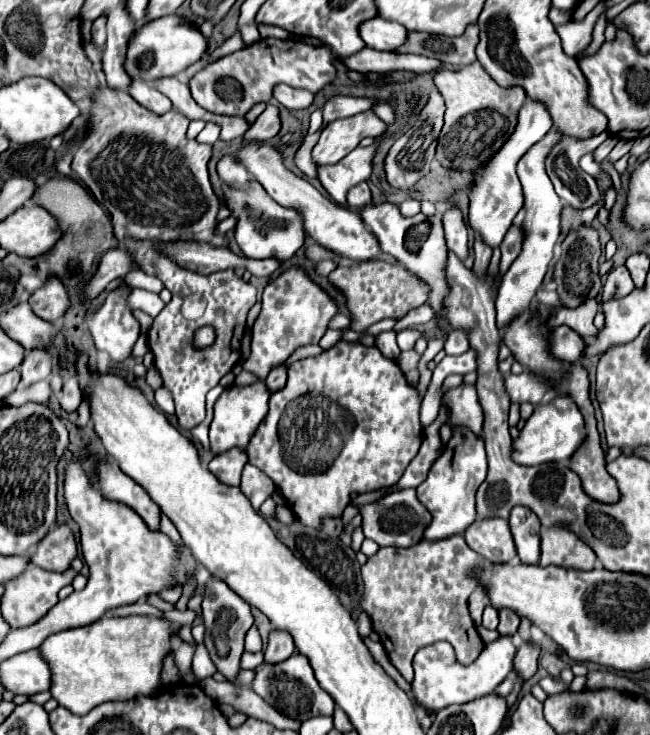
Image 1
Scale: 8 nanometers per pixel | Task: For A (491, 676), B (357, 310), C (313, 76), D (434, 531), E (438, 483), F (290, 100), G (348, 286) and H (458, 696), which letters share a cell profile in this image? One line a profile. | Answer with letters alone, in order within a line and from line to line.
A H
B G
C
D E
F

